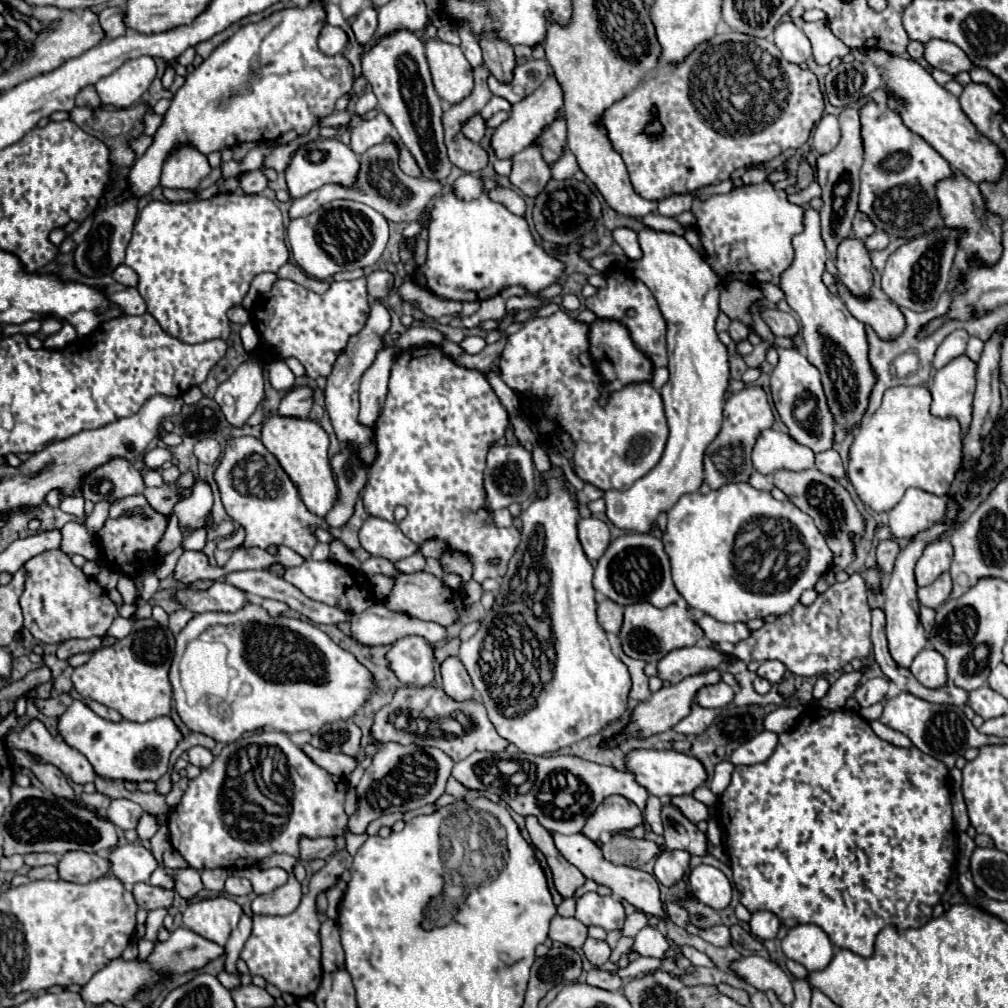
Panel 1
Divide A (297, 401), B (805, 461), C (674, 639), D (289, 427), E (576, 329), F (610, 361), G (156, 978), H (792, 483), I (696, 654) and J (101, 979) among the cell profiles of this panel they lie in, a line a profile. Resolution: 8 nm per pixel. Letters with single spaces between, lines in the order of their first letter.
A
B
C
D
E
F
G J
H
I

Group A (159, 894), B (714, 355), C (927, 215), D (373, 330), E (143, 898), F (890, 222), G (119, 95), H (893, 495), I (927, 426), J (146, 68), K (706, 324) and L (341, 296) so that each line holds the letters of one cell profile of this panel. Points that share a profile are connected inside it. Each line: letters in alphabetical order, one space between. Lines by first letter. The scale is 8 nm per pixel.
A E
B K
C F
D
G J
H I
L

